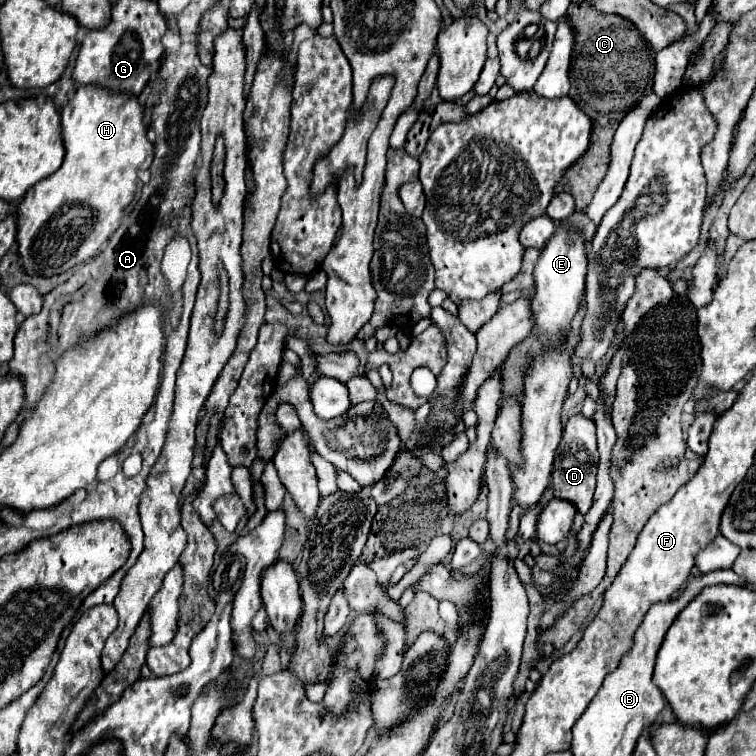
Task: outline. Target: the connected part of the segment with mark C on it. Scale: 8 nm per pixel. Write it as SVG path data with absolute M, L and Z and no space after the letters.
M571 4L565 20L573 28L577 40L573 46L569 68L569 98L575 100L575 104L591 118L593 130L587 152L565 170L561 178L561 188L559 184L555 188L557 192L571 192L571 196L575 198L575 210L581 212L589 206L597 186L607 174L607 166L611 160L609 146L619 122L653 90L655 54L649 44L643 42L639 30L623 16L597 12L589 4Z

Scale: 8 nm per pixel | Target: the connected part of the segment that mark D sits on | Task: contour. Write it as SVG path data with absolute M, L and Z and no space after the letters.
M575 414L569 418L569 422L565 426L569 426L569 428L567 428L565 436L561 438L559 448L555 452L555 462L553 462L553 472L551 472L551 488L557 498L575 504L577 512L585 514L593 500L595 476L597 476L597 466L599 466L595 424L593 424L593 420L585 418L583 414Z

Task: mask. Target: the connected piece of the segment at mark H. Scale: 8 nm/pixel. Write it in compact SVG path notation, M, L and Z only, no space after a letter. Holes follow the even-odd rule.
M77 88L75 96L69 100L69 104L61 110L61 128L63 128L63 142L65 142L65 160L61 168L37 182L33 188L29 188L27 198L17 206L17 252L23 260L23 270L29 276L55 276L63 274L69 268L83 264L91 256L97 254L97 250L109 240L109 236L119 228L121 218L127 214L129 206L135 200L137 184L139 184L139 172L147 170L153 162L153 144L147 140L147 128L143 124L143 108L137 102L135 96L105 96L105 92L97 92L97 88ZM81 202L91 206L95 210L95 222L91 230L81 236L81 240L73 238L53 238L53 232L45 228L45 224L53 224L53 214L59 212L65 204Z

